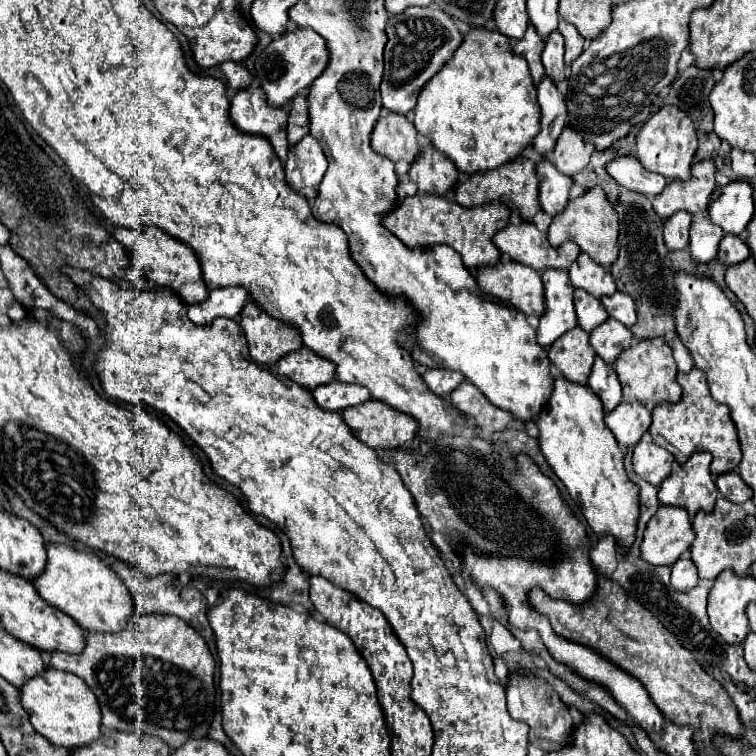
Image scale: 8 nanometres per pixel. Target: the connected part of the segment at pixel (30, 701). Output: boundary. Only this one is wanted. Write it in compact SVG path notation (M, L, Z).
M47 666L39 676L29 678L19 688L19 700L25 712L29 714L33 728L57 746L65 746L71 750L77 746L85 746L97 740L99 736L101 726L99 704L93 692L89 692L89 686L71 672L61 672Z

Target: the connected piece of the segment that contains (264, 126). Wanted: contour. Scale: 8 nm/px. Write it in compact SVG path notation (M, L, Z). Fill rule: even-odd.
M245 88L237 92L231 100L231 120L241 132L261 134L269 138L275 154L285 162L289 142L287 142L287 110L271 108L267 104L263 88Z

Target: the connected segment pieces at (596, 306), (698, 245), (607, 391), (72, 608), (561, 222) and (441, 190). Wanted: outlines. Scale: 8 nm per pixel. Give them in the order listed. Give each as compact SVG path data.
M575 290L575 310L577 310L577 318L579 318L579 326L585 332L591 332L593 328L597 328L599 324L603 324L609 314L605 312L601 300L597 300L595 296L589 296L585 290Z
M709 218L695 220L691 224L691 242L689 250L697 262L711 262L717 256L717 248L725 232L713 224Z
M599 356L595 358L591 376L589 376L589 388L599 396L599 400L603 402L603 410L611 412L615 406L621 404L621 382L617 380L617 374L613 370L613 366L605 364Z
M45 544L47 564L43 572L33 578L33 586L43 600L61 612L69 614L81 628L95 632L119 632L125 620L135 614L133 596L121 578L95 554L75 550L67 544Z
M599 186L587 190L583 196L571 200L567 204L565 212L553 216L553 222L549 226L549 242L553 248L561 246L565 240L573 240L575 244L579 244L581 252L589 254L601 266L611 266L617 260L617 254L619 254L617 236L619 236L617 212L613 210L603 188L599 188Z
M431 144L425 146L419 158L411 164L409 176L419 186L419 192L435 196L445 196L459 182L457 168L451 164L449 158L433 150Z

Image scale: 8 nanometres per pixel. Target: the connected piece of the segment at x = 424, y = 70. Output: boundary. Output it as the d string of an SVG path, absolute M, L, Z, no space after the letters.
M435 4L419 8L411 6L401 14L395 14L387 22L389 42L385 44L385 74L381 82L383 106L397 114L407 114L415 108L421 88L447 64L463 42L463 34L457 30L453 18Z

